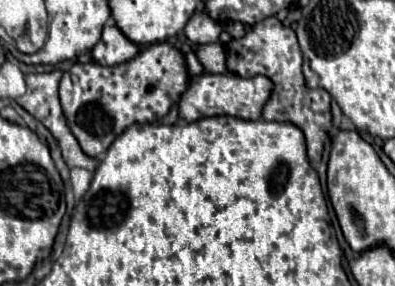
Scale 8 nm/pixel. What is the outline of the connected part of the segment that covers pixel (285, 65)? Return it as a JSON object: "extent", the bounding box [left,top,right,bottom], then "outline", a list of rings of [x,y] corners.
{"extent":[227,17,331,163],"outline":[[[269,17],[261,23],[255,23],[239,41],[241,41],[239,53],[233,49],[239,47],[235,39],[227,43],[227,69],[235,71],[241,77],[253,77],[261,73],[273,81],[271,97],[263,107],[263,119],[289,121],[297,125],[307,139],[307,157],[317,163],[321,159],[327,133],[331,131],[331,113],[329,113],[331,97],[325,89],[309,89],[305,85],[305,77],[301,71],[301,49],[295,31],[291,27],[285,27],[277,17]]]}

